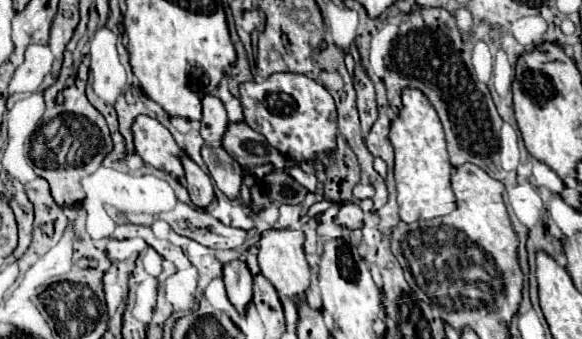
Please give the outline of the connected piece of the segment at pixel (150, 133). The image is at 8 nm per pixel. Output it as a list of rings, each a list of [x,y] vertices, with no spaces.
[[[137,116],[133,126],[135,152],[145,164],[165,170],[175,178],[183,176],[183,166],[179,162],[179,146],[175,144],[171,132],[151,116]]]

